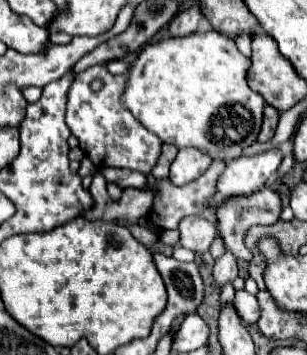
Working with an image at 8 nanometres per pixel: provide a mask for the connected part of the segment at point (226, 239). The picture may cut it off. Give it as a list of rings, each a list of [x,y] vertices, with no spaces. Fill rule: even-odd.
[[[261,187],[259,193],[255,195],[237,195],[235,199],[227,199],[227,203],[223,203],[223,207],[219,207],[219,211],[215,211],[217,217],[217,229],[221,233],[221,239],[225,243],[225,249],[231,251],[237,259],[251,259],[251,251],[247,251],[245,243],[243,243],[243,235],[251,225],[273,225],[281,215],[281,197],[269,189],[269,187]]]

